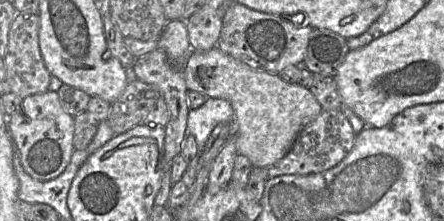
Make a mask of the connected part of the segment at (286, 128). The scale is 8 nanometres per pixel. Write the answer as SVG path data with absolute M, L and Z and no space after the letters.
M217 46L207 51L193 51L185 62L183 75L188 90L225 99L231 104L237 154L247 157L253 167L267 168L282 159L302 129L322 112L309 88L289 84L277 74L252 68Z

